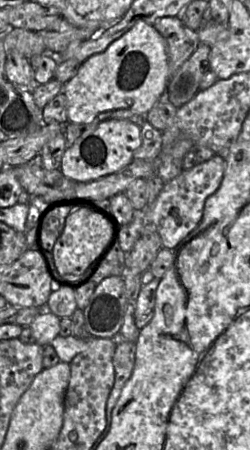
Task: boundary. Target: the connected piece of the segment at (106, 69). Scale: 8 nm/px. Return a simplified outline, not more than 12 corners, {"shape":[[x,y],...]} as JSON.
{"shape":[[138,21],[63,84],[68,123],[145,116],[169,80],[166,40]]}

